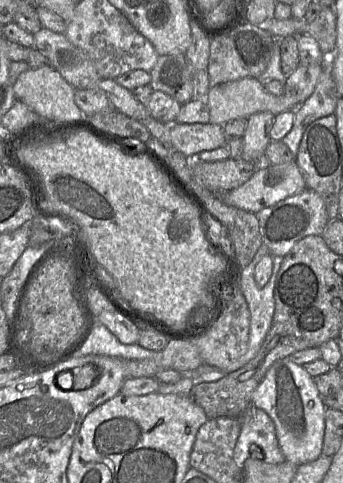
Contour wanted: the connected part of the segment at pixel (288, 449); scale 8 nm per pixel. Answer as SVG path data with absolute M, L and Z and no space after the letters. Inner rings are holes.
M289 357L276 361L253 392L252 405L266 412L272 419L286 461L300 466L322 455L327 407L314 378L303 366L292 362Z

